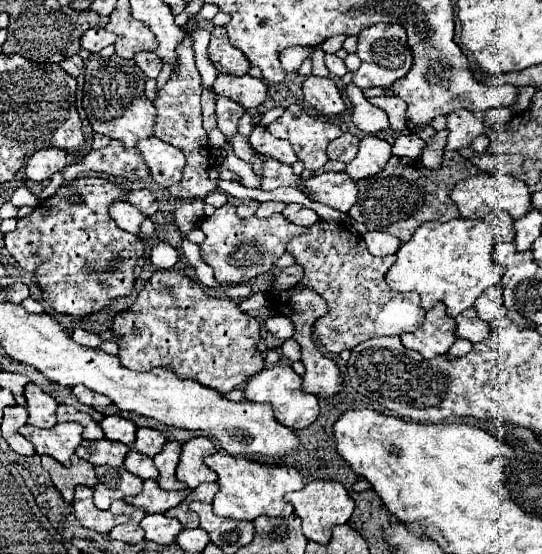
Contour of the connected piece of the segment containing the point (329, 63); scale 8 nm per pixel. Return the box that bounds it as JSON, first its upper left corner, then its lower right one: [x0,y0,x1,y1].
[326,55,346,77]

